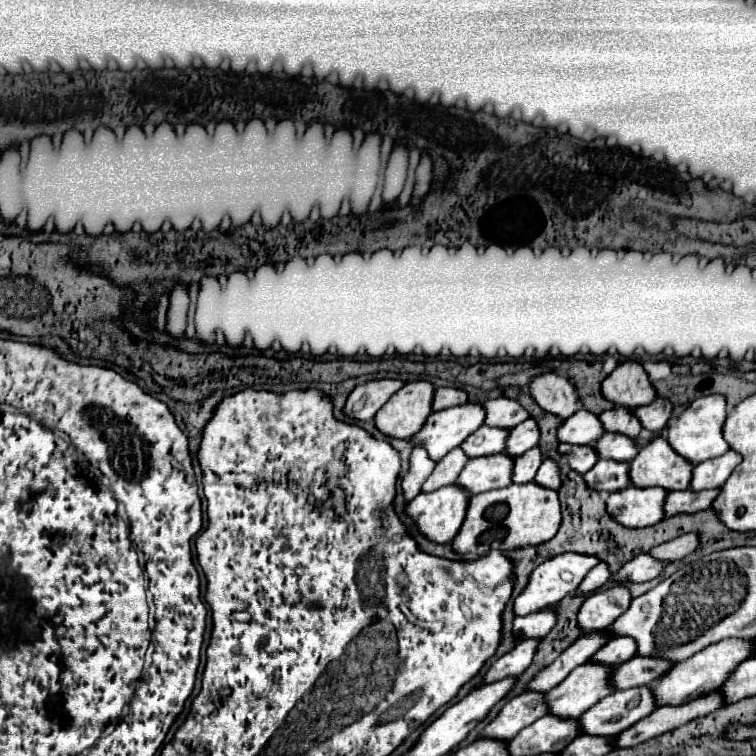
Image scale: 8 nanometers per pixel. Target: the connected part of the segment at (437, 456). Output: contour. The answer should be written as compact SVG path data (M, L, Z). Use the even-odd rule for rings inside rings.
M480 403L442 409L430 415L422 431L418 431L412 441L426 445L430 459L440 461L448 451L452 451L468 435L472 435L484 423L484 419L486 411Z

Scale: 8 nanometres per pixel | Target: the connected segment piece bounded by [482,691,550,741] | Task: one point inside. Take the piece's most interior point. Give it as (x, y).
(523, 710)

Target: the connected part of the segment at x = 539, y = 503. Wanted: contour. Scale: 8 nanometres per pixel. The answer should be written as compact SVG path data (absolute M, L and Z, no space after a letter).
M536 481L522 485L512 483L510 487L504 489L472 495L464 525L454 537L452 547L454 551L468 553L472 557L486 555L492 549L500 549L500 551L518 549L524 545L550 541L558 533L560 523L562 523L562 511L560 511L558 491L542 487Z

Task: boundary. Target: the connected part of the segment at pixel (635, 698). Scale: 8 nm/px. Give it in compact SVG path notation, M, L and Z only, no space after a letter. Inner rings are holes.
M648 685L620 689L598 701L586 713L580 715L582 733L588 735L618 735L632 727L656 709L654 693Z

